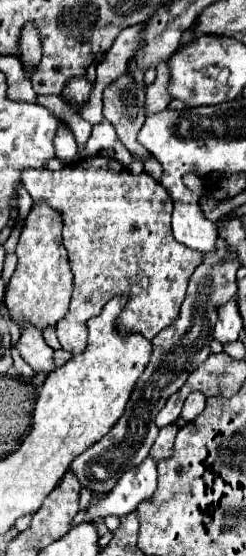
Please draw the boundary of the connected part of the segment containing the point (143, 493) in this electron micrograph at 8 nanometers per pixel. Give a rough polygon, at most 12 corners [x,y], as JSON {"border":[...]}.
{"border":[[148,457],[86,511],[84,521],[124,517],[158,487]]}

